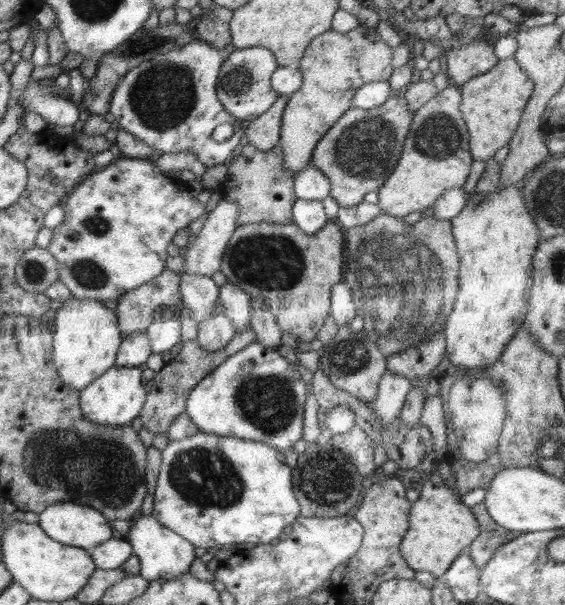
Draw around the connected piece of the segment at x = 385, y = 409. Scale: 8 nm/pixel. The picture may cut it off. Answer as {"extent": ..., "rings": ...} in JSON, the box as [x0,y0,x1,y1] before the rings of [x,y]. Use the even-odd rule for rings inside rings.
{"extent":[371,371,413,426],"rings":[[[386,371],[383,374],[375,398],[371,402],[378,423],[389,426],[399,416],[413,383],[405,376],[397,376],[393,372]]]}

